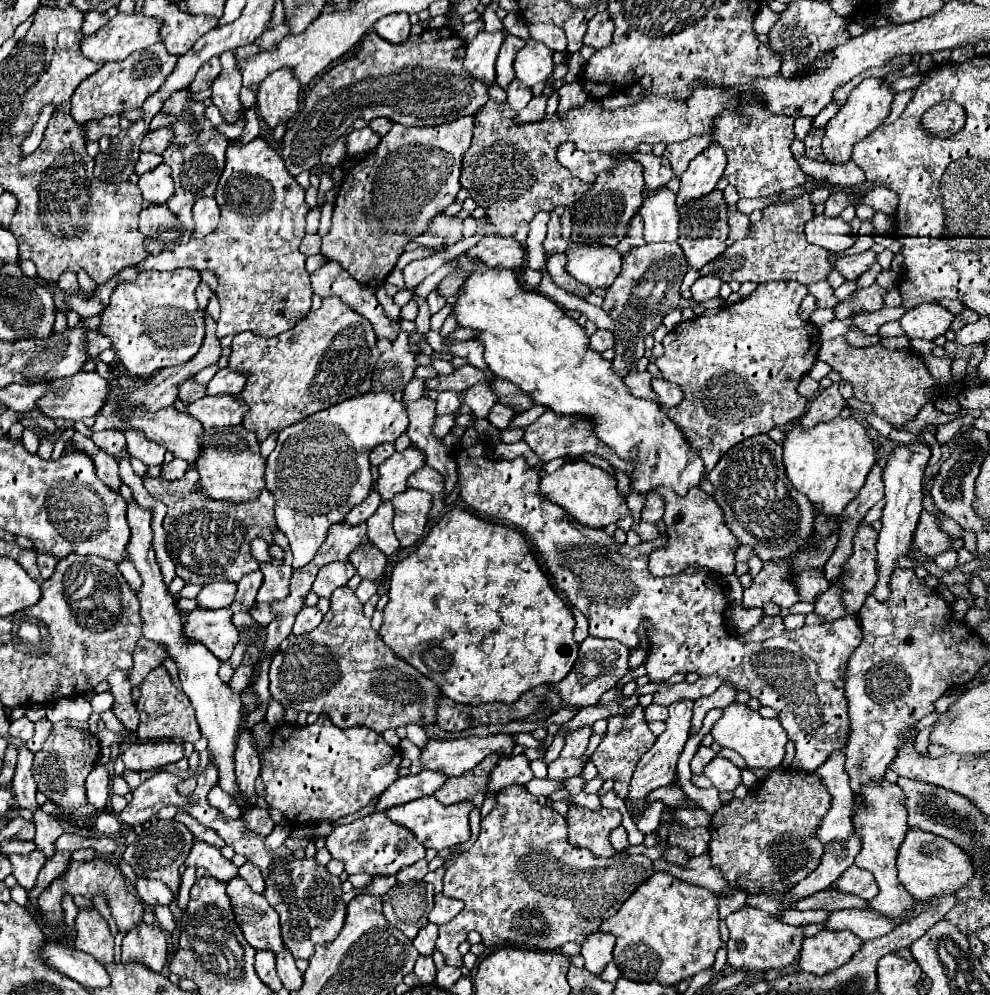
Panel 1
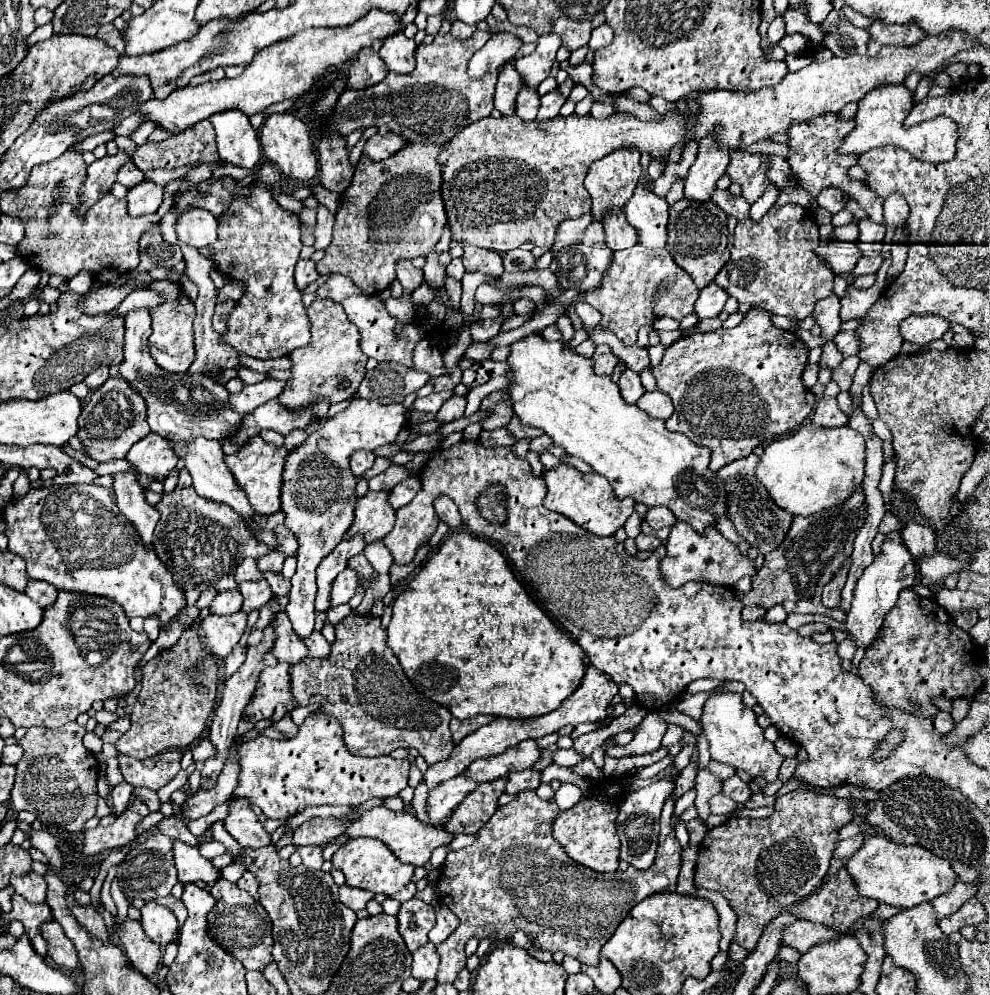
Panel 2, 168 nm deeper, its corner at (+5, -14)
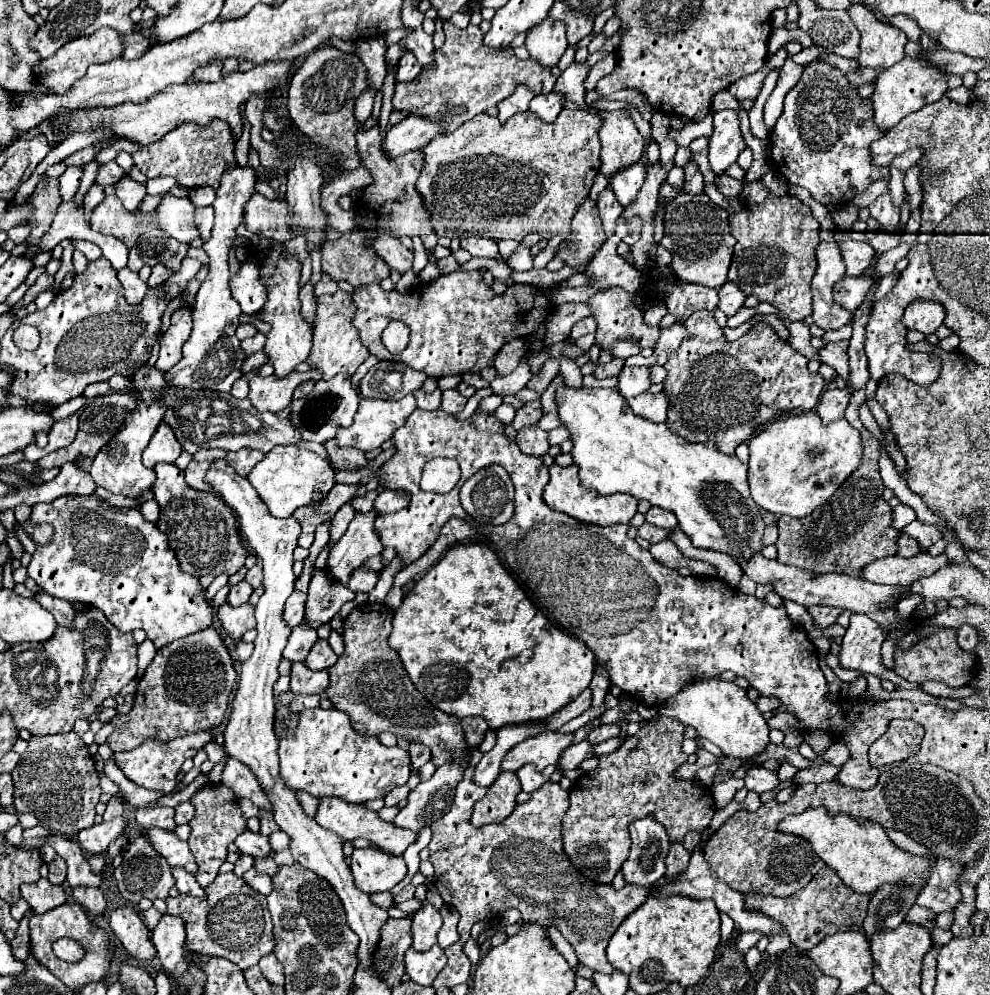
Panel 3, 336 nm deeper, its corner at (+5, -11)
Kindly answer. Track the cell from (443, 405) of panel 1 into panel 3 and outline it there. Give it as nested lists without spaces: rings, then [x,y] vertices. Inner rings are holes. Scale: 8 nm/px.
[[[447,389],[447,391],[443,391],[443,401],[441,401],[441,409],[443,409],[443,411],[455,415],[455,413],[463,411],[465,403],[467,403],[467,399],[465,399],[457,389]]]

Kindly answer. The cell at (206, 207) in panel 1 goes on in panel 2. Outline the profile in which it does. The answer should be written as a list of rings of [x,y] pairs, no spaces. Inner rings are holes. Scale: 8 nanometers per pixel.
[[[189,210],[177,220],[177,236],[193,248],[211,246],[217,242],[217,220],[207,210]]]

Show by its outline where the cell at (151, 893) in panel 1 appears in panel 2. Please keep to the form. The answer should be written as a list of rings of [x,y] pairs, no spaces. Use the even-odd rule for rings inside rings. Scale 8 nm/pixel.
[[[153,900],[145,902],[145,906],[141,908],[141,924],[143,924],[143,930],[147,932],[147,936],[161,946],[175,940],[177,926],[179,926],[175,914],[169,908],[165,908]]]

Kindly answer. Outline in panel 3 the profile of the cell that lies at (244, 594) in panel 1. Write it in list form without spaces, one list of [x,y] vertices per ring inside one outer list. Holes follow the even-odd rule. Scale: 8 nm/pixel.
[[[257,559],[255,567],[251,567],[251,569],[247,571],[245,581],[247,581],[247,583],[251,583],[251,587],[253,587],[253,589],[257,589],[257,587],[261,585],[261,581],[263,581],[263,565],[261,565],[261,559]]]

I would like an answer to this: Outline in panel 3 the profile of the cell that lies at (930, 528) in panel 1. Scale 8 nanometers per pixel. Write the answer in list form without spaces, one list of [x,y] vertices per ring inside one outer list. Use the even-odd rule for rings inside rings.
[[[915,519],[913,523],[909,523],[909,525],[903,529],[903,533],[909,535],[909,537],[913,537],[913,539],[917,539],[917,543],[919,543],[923,549],[935,545],[935,543],[943,537],[935,525],[927,525],[927,523],[919,521],[919,519]]]

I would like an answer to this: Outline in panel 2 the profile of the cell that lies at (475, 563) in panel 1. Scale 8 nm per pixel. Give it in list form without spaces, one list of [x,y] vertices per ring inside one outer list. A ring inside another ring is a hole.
[[[453,532],[449,538],[443,540],[443,544],[439,546],[439,550],[425,562],[425,566],[419,570],[419,574],[411,580],[409,588],[405,592],[401,592],[395,602],[393,602],[393,614],[391,614],[391,622],[387,626],[387,646],[391,646],[391,650],[395,652],[395,656],[399,658],[407,678],[413,682],[413,686],[427,696],[429,700],[449,708],[449,712],[459,718],[473,718],[479,714],[491,714],[491,716],[505,716],[505,718],[529,718],[529,716],[543,716],[551,710],[557,710],[559,704],[567,698],[567,694],[571,694],[585,672],[585,664],[583,664],[583,648],[569,636],[565,634],[561,628],[557,628],[547,614],[533,602],[533,598],[525,592],[525,588],[519,584],[519,580],[515,578],[515,574],[511,572],[505,556],[491,546],[485,540],[473,538],[469,532]]]

